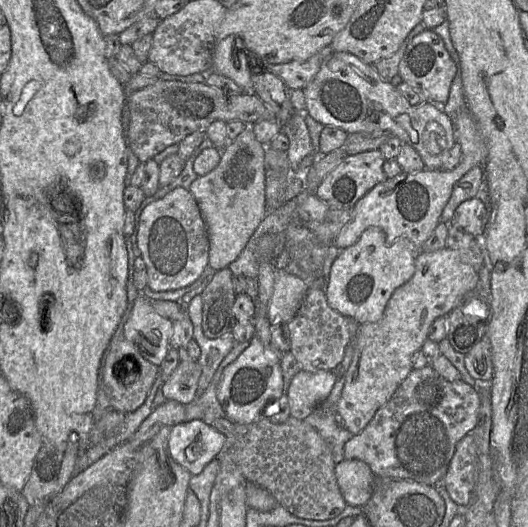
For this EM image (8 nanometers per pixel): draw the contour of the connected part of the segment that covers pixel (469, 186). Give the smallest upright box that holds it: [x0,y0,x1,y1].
[440,165,483,223]

